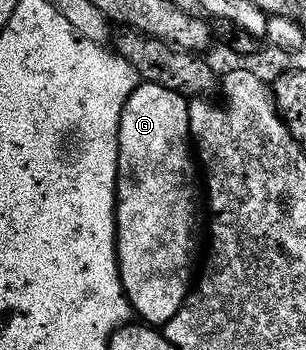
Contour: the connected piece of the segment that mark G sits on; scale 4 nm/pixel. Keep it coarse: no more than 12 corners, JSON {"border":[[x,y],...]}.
{"border":[[141,81],[122,108],[116,261],[163,324],[196,242],[189,99]]}

